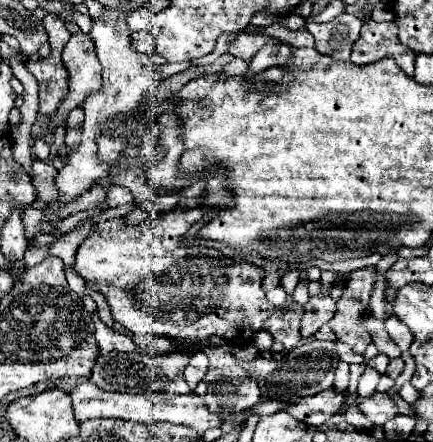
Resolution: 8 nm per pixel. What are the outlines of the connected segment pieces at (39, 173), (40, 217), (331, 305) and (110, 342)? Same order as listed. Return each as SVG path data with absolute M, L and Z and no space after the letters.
M33 157L31 171L33 171L33 175L31 175L33 187L37 189L37 199L43 203L49 203L51 199L55 199L55 195L57 195L57 191L55 191L57 169L51 163L41 161L39 157Z
M27 209L23 211L23 223L25 223L25 231L27 231L27 239L31 239L33 235L39 233L39 223L45 221L45 213L41 209Z
M313 295L305 305L305 313L301 317L301 335L311 337L335 315L335 299L331 295Z
M95 311L93 313L93 321L95 321L95 337L97 337L97 343L99 343L99 349L103 353L111 353L111 351L137 351L135 343L131 341L129 335L125 333L119 333L111 327L107 327L101 319L99 319L99 313Z

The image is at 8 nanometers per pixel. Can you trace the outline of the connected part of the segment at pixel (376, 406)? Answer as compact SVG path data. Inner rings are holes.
M375 393L369 399L361 399L361 397L351 397L347 395L347 403L343 409L347 409L351 403L357 403L359 409L375 423L375 425L383 425L389 419L395 419L399 415L399 407L393 395L387 393Z

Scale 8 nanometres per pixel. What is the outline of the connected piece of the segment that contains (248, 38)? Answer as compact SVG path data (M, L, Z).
M239 35L235 37L235 41L229 45L229 53L243 59L243 61L251 61L255 57L255 53L261 49L261 47L269 47L269 45L275 45L279 47L279 43L271 37L259 37L259 35Z

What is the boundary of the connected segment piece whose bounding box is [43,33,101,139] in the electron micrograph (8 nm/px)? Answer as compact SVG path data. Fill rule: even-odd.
M85 33L71 35L61 57L69 73L69 91L59 103L57 111L51 115L49 123L45 125L45 133L43 133L45 139L51 139L55 131L65 129L69 111L83 105L89 93L101 89L101 67L95 55L95 45L91 45L89 35Z

